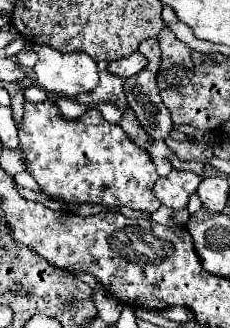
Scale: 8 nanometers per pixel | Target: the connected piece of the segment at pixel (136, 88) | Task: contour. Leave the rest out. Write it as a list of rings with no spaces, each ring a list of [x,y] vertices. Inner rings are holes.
[[[148,38],[140,44],[138,50],[148,58],[148,64],[130,80],[125,80],[124,94],[130,108],[136,112],[140,126],[154,140],[166,140],[174,130],[174,124],[170,120],[170,112],[162,104],[160,90],[156,84],[161,62],[159,42],[156,38]]]

